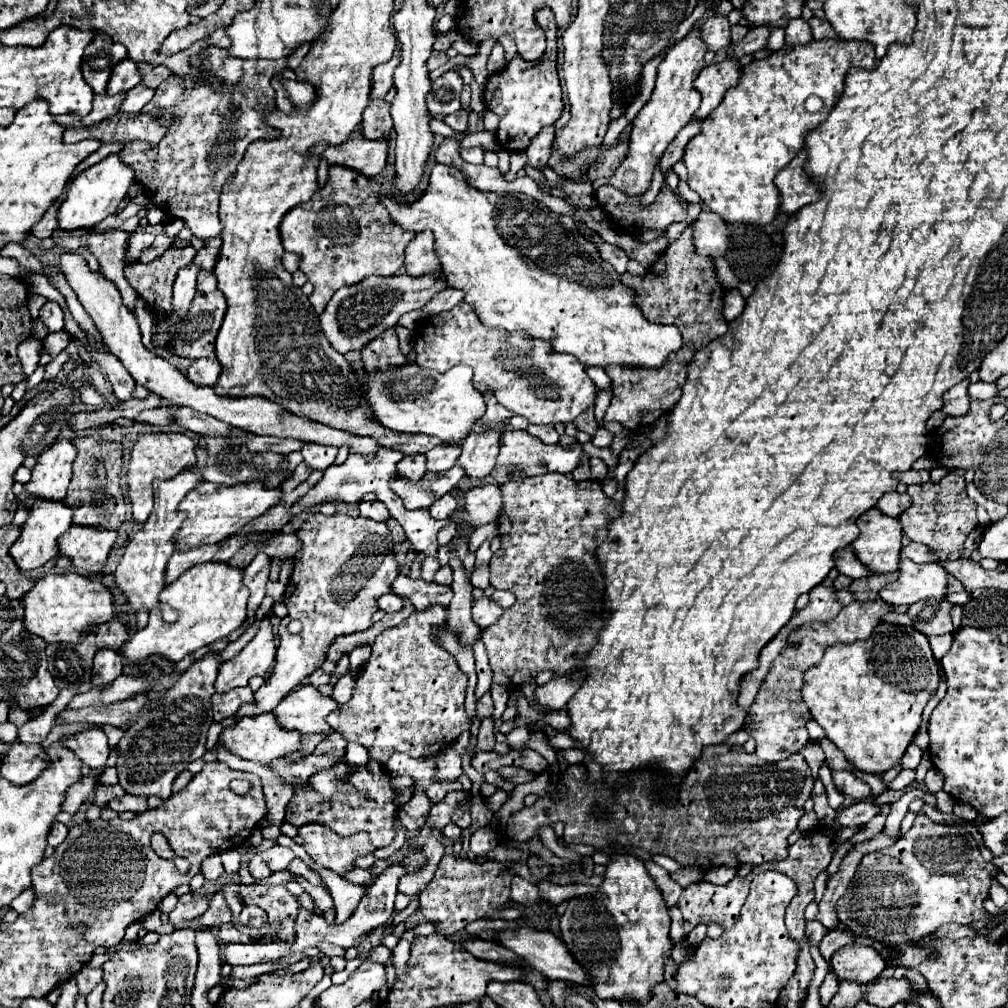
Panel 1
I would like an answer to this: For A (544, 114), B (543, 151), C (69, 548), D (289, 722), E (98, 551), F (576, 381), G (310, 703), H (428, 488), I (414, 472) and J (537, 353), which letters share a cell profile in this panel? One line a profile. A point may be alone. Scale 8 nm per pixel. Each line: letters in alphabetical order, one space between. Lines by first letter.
A
B
C E
D G
F J
H
I

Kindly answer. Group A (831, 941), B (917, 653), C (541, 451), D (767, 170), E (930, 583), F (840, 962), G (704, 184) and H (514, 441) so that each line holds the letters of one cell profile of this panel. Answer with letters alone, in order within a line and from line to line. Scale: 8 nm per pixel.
A
B
C H
D G
E
F

